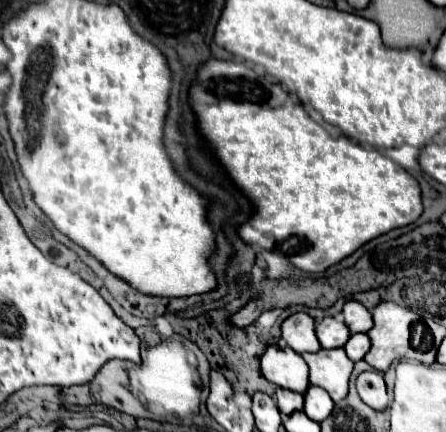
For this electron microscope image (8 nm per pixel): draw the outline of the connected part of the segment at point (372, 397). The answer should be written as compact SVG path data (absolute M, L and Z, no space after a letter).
M363 372L357 376L357 392L361 400L373 410L385 410L389 404L385 380L381 372Z

